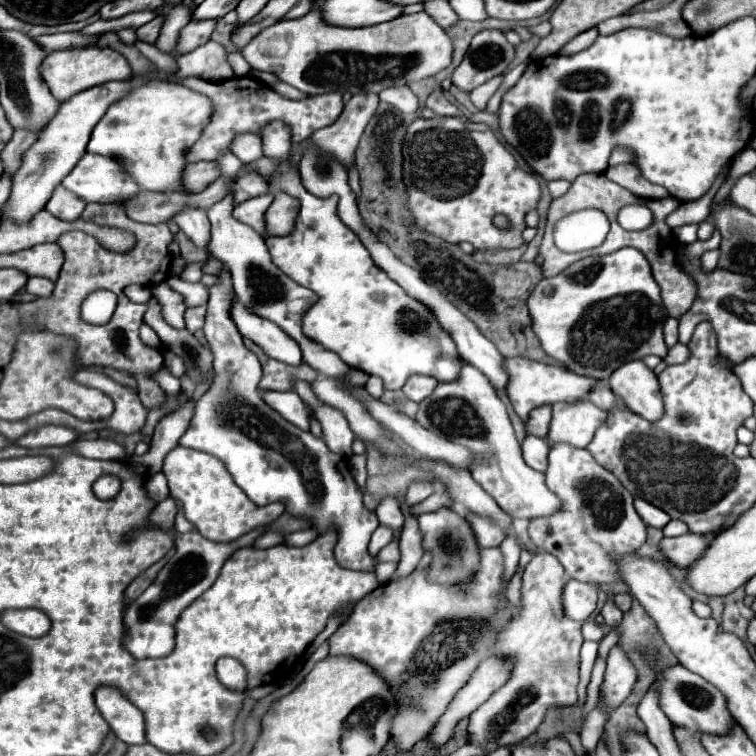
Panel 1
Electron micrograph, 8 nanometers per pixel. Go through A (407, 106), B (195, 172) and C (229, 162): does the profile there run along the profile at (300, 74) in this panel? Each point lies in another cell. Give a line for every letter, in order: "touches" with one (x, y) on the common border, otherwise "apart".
A: touches (396, 85)
B: apart
C: apart

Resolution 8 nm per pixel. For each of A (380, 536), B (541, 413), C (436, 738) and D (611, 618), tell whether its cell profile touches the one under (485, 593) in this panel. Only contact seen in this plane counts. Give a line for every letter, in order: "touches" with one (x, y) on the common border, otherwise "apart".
A: apart
B: apart
C: touches (455, 693)
D: apart

